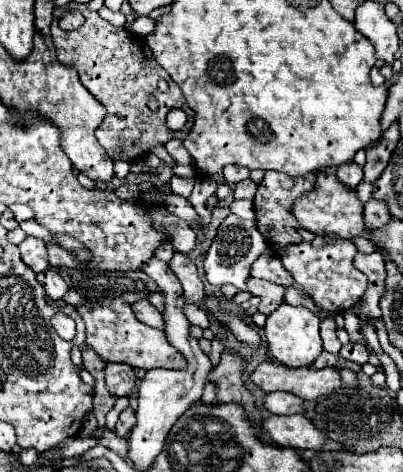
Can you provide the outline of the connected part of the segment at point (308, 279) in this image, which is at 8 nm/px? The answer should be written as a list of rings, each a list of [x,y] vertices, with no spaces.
[[[316,235],[314,241],[300,241],[296,245],[286,247],[280,255],[280,261],[292,273],[292,277],[310,293],[316,305],[340,313],[354,307],[366,291],[366,279],[352,263],[356,253],[358,249],[352,241]]]

